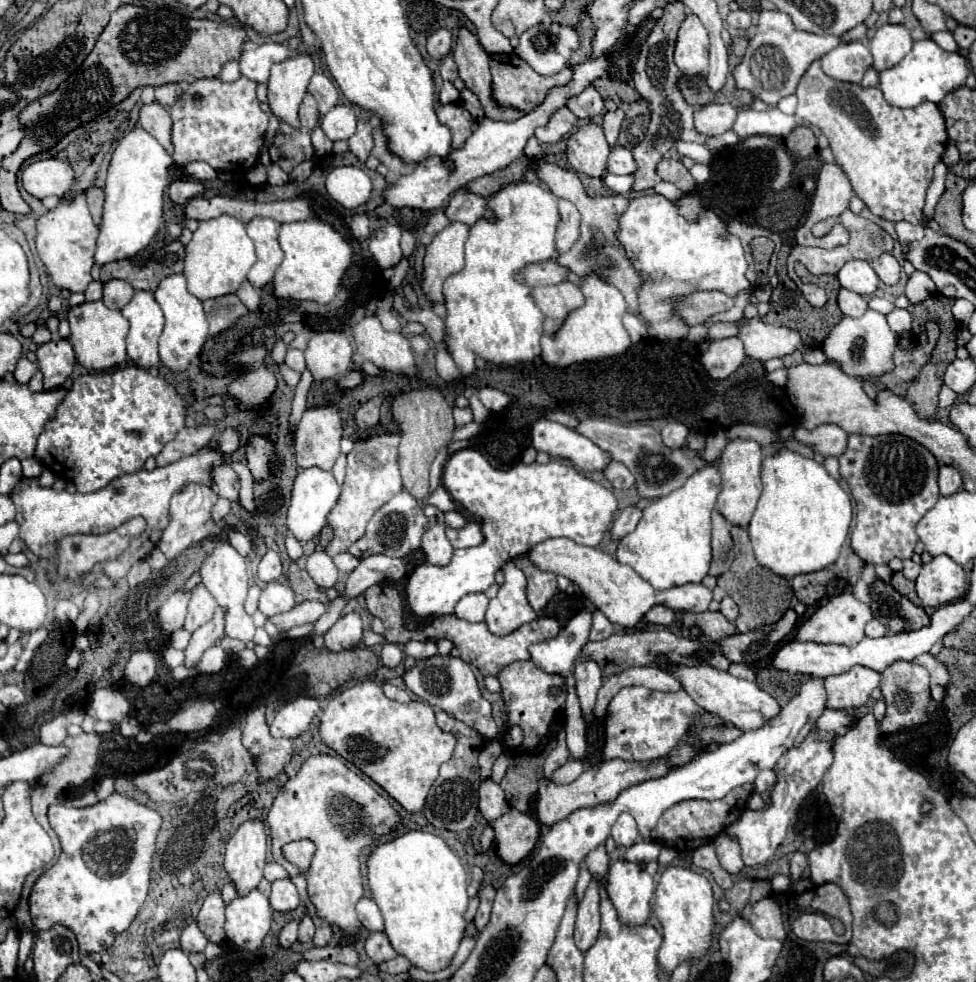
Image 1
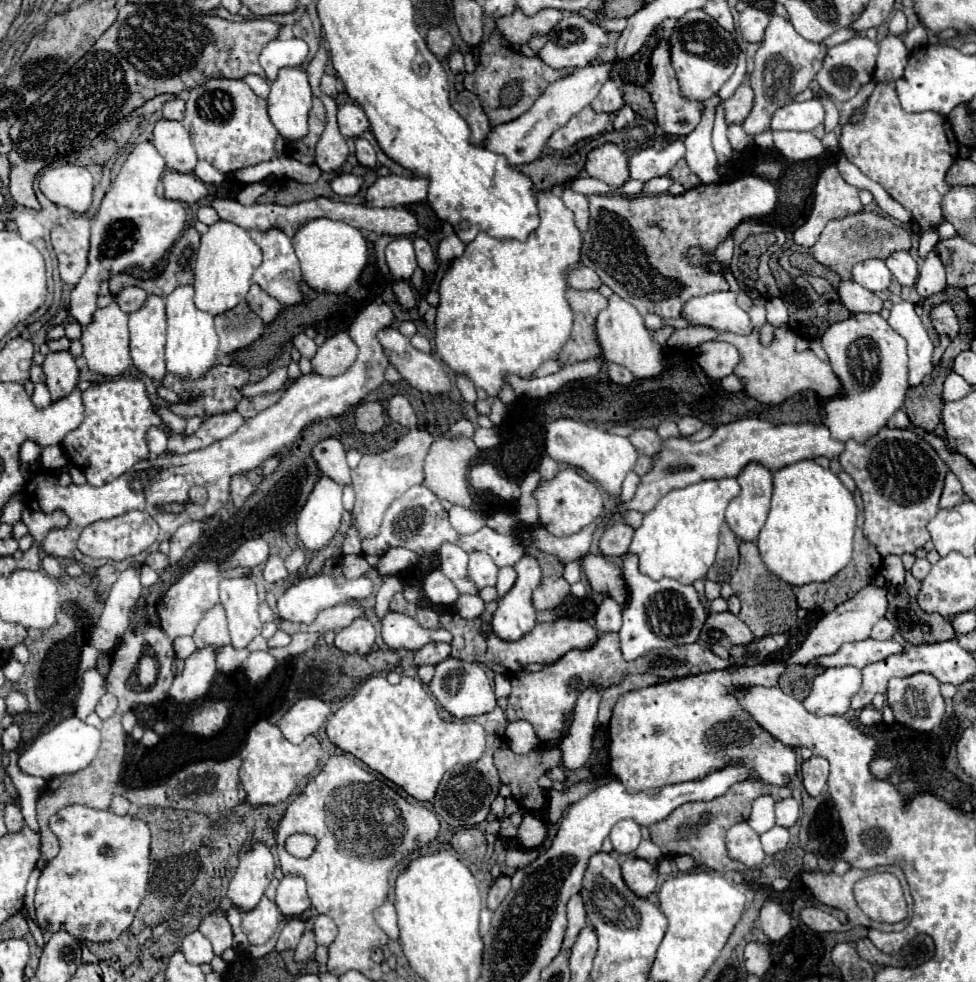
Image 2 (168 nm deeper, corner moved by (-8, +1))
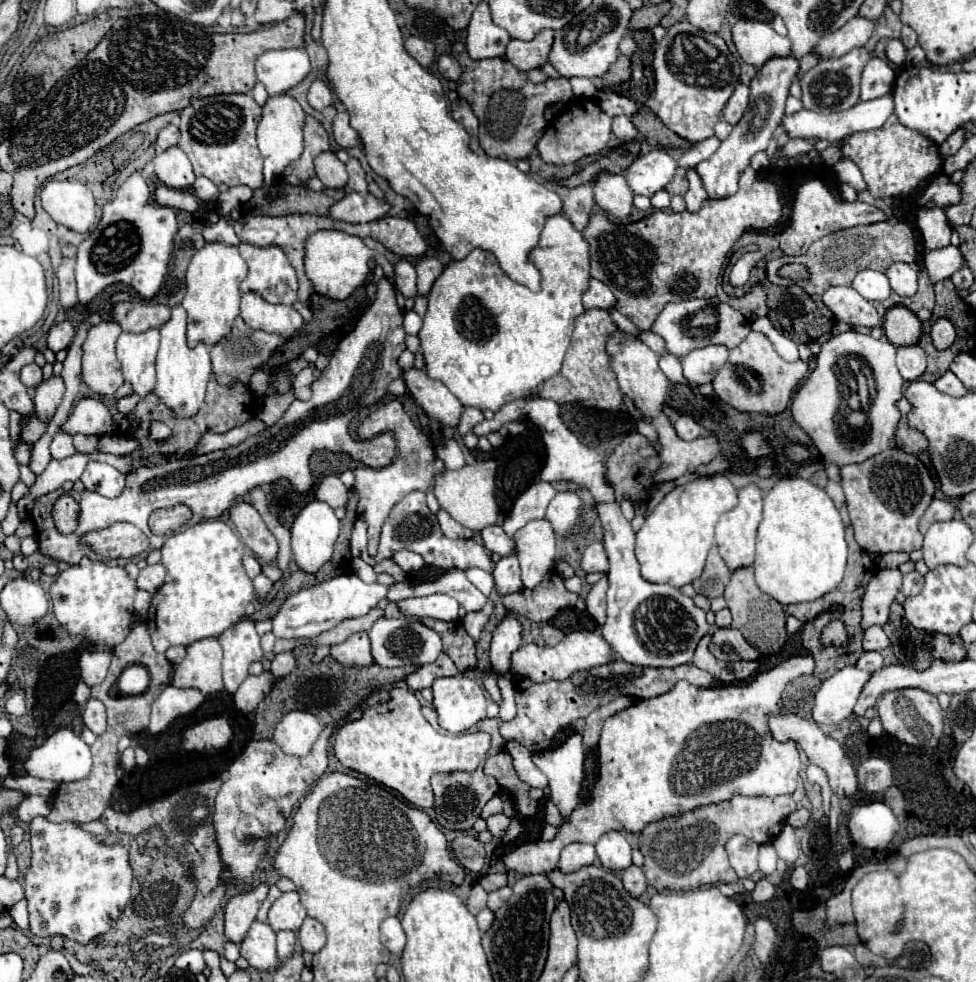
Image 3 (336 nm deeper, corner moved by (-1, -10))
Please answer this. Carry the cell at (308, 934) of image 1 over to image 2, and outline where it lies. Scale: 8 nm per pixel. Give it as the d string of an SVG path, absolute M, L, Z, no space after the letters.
M304 932L300 944L294 950L294 960L296 962L306 962L308 958L314 956L316 950L316 940L314 940L314 932Z

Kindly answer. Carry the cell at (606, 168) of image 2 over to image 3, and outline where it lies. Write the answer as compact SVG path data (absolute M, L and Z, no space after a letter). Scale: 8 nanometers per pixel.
M609 171L597 173L593 195L597 205L617 219L625 219L633 207L633 191L629 189L623 175L615 175Z

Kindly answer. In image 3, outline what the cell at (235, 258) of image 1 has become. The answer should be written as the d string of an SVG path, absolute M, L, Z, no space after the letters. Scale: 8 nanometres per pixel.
M207 243L193 255L187 269L187 293L181 303L187 311L187 339L191 347L199 341L213 345L231 331L231 325L239 315L239 283L247 277L247 273L247 263L239 255L237 247Z

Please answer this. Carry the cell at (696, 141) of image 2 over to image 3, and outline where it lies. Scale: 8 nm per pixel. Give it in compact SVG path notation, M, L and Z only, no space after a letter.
M695 167L687 169L687 181L689 181L689 191L685 195L685 201L687 201L687 209L695 213L701 207L701 203L707 199L707 191Z

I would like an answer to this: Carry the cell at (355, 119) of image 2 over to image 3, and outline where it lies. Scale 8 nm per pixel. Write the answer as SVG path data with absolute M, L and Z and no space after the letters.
M345 111L337 113L335 121L333 121L333 137L335 141L343 147L343 149L349 149L349 147L355 147L359 143L359 135L357 131L349 125L349 115Z

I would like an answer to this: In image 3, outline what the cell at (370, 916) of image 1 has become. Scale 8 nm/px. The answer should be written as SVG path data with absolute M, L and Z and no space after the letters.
M387 917L383 923L381 923L381 941L383 945L395 953L395 955L401 955L403 953L403 947L405 947L405 933L401 929L401 921L399 917Z

